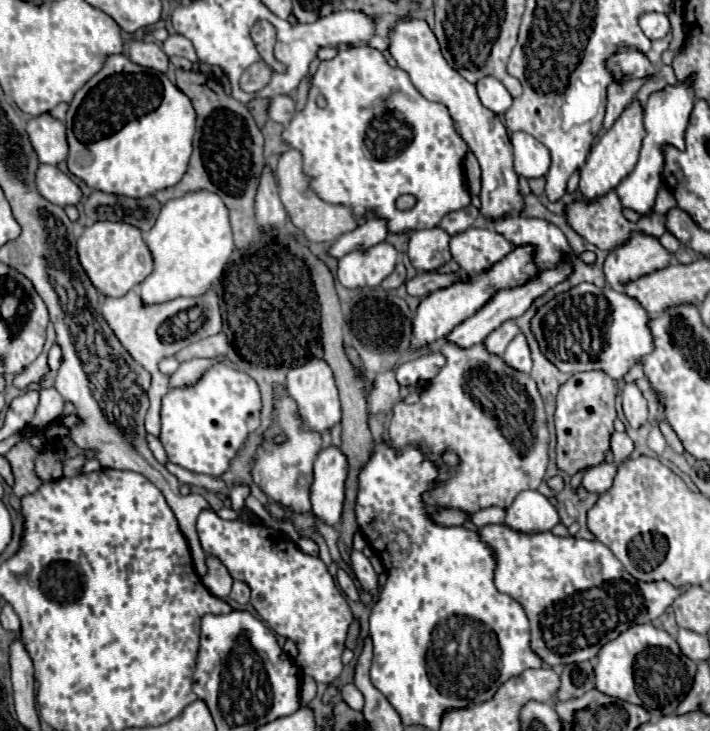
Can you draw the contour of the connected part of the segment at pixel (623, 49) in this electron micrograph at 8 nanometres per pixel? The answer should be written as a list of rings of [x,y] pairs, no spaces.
[[[620,46],[620,50],[616,50],[616,54],[612,54],[612,58],[608,58],[606,66],[612,72],[616,82],[624,76],[642,78],[642,76],[656,72],[656,68],[646,58],[646,54],[636,48],[630,48],[630,46]]]

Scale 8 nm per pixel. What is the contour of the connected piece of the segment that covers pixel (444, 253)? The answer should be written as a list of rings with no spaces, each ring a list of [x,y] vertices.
[[[430,228],[430,230],[416,230],[410,234],[408,242],[408,258],[416,270],[434,270],[446,264],[452,256],[448,250],[450,236],[444,230]]]

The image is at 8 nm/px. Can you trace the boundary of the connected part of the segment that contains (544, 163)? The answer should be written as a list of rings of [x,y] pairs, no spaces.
[[[514,132],[512,146],[514,146],[514,170],[518,176],[538,178],[548,172],[550,168],[548,148],[536,142],[536,138],[532,138],[526,132]]]

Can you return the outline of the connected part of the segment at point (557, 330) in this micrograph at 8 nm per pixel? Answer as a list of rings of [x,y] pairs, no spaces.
[[[578,284],[568,292],[556,294],[544,306],[536,310],[530,320],[530,330],[542,350],[542,354],[560,370],[560,372],[586,372],[586,370],[604,370],[610,378],[620,380],[630,366],[634,366],[642,356],[654,350],[652,332],[648,328],[646,310],[634,300],[612,288],[598,288],[594,284]]]

